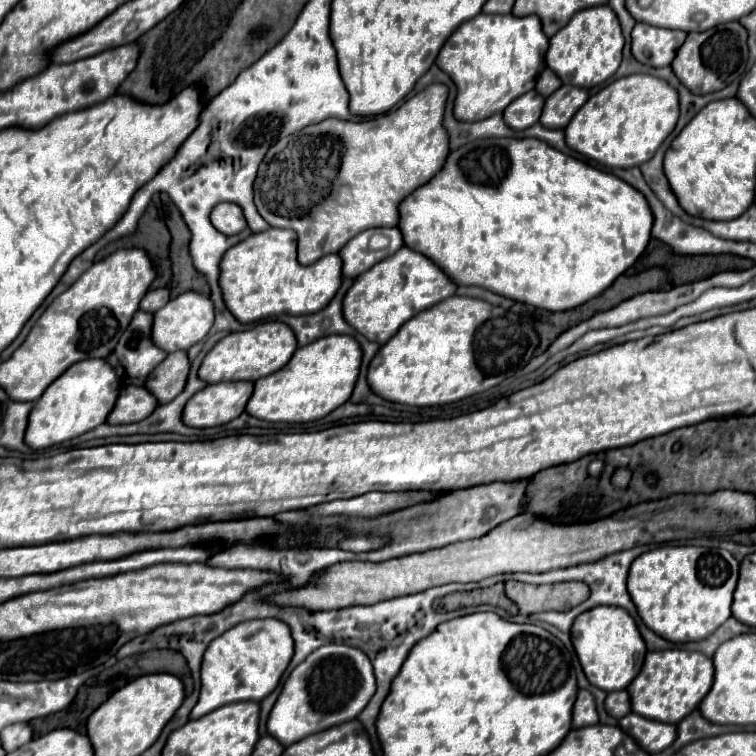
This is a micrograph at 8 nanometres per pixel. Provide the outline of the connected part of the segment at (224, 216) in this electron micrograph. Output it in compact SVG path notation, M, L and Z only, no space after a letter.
M230 202L218 204L212 210L210 220L212 220L214 228L224 234L240 234L248 226L242 208L238 204L230 204Z

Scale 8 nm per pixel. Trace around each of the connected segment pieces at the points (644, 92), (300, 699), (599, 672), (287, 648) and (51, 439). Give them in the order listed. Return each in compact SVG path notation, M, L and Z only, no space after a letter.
M630 74L630 76L610 82L600 92L588 98L588 104L584 104L580 112L576 112L576 116L570 120L566 128L566 144L572 150L580 152L582 156L596 160L598 164L608 166L608 168L640 166L654 156L654 152L662 146L662 142L674 130L678 122L678 114L680 114L678 96L676 96L676 90L668 82L650 74Z
M344 644L320 646L286 678L268 718L268 734L288 746L310 734L350 722L366 708L374 692L374 670L362 650Z
M592 608L574 620L570 634L582 670L590 684L602 688L604 692L616 692L624 690L638 676L644 664L646 644L636 628L636 622L622 608Z
M278 618L246 620L214 638L202 660L202 688L192 718L202 718L208 712L242 700L264 700L280 682L294 654L294 640L288 624Z
M82 360L74 364L56 380L44 396L36 402L32 418L28 418L26 444L34 450L48 448L66 440L72 440L80 434L86 434L106 422L120 394L120 382L114 368L106 360Z

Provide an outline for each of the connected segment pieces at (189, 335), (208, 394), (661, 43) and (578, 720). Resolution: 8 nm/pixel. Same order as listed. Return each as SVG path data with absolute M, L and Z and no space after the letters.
M184 292L178 298L170 300L164 308L160 308L154 314L152 336L154 336L156 344L160 344L160 348L164 348L166 352L188 350L190 346L194 346L196 342L206 338L212 324L214 324L212 300L208 296L204 296L204 294L198 294L198 292Z
M252 382L208 384L184 408L184 424L194 428L222 426L238 418L254 392Z
M638 22L632 30L632 54L638 62L654 68L670 66L684 40L686 32L682 30L664 30Z
M578 690L578 698L572 710L572 728L584 728L592 724L598 724L594 696L588 690Z

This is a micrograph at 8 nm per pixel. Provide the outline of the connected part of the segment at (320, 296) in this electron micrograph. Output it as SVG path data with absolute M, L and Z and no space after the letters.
M268 228L236 244L220 262L220 286L228 310L236 320L252 324L280 314L314 314L328 306L342 286L342 260L338 254L328 254L312 266L302 266L296 258L298 238L292 230Z

